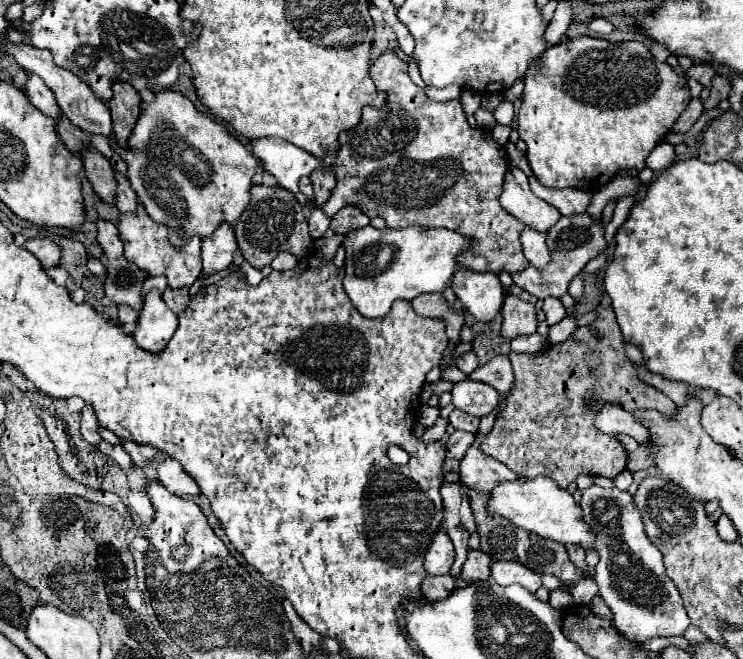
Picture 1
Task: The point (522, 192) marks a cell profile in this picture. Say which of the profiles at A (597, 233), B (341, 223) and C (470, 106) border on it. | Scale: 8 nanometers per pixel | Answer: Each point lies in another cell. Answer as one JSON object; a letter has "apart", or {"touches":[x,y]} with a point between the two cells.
{"A":{"touches":[553,225]},"B":"apart","C":"apart"}

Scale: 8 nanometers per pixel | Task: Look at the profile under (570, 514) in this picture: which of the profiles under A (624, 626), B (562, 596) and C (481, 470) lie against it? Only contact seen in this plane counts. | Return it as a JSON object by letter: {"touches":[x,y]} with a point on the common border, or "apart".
{"A":{"touches":[588,524]},"B":"apart","C":{"touches":[504,482]}}

